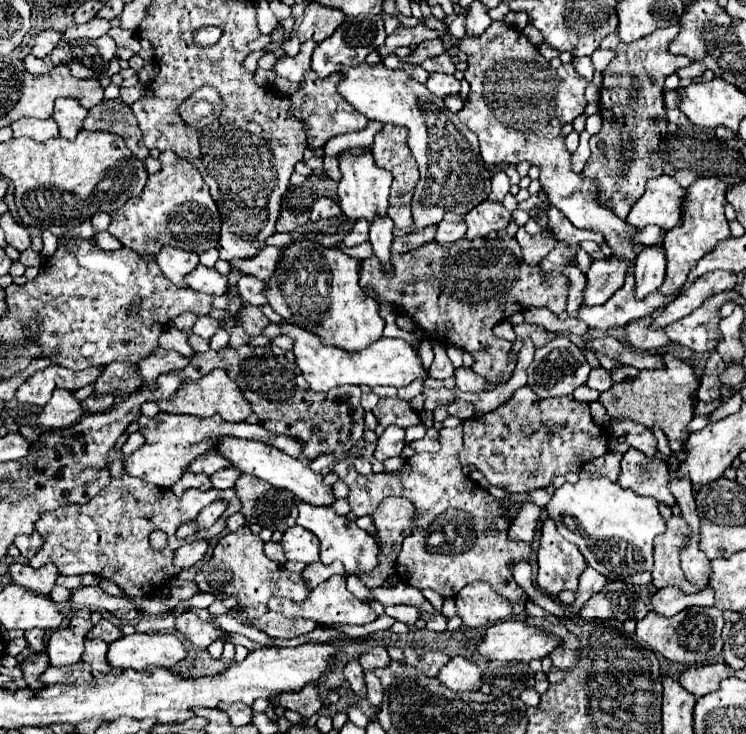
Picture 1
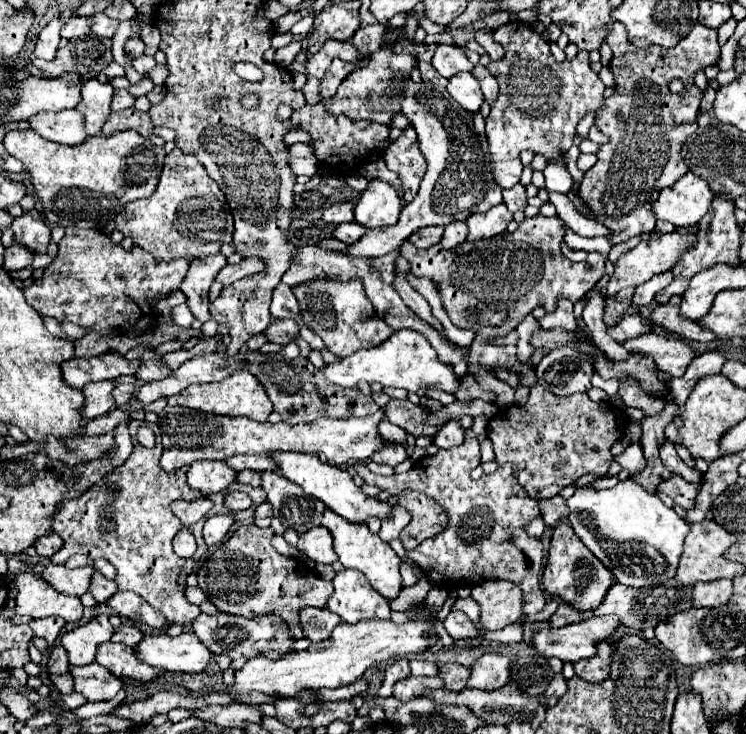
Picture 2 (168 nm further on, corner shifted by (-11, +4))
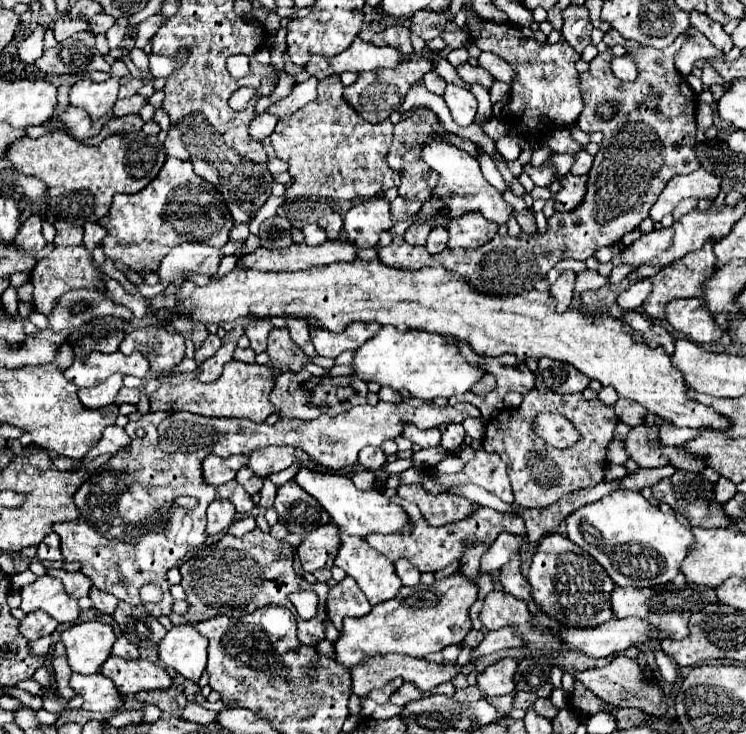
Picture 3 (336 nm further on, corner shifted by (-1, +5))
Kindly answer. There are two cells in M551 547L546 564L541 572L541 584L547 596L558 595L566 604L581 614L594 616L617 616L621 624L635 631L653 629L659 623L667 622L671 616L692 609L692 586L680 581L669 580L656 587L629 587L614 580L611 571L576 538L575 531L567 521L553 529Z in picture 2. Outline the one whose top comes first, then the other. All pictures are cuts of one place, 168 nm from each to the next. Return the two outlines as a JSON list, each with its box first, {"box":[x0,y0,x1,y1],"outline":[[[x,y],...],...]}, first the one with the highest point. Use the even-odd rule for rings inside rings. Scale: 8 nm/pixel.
[{"box":[541,521,614,615],"outline":[[[567,521],[555,526],[550,544],[547,562],[543,564],[541,572],[541,584],[545,594],[549,597],[558,595],[563,604],[581,611],[581,614],[593,615],[595,609],[605,600],[609,588],[614,585],[611,571],[576,538],[575,531],[572,531]]]},{"box":[593,580,692,631],"outline":[[[669,580],[666,584],[656,585],[656,587],[629,587],[621,583],[614,582],[609,588],[607,596],[599,608],[593,612],[594,616],[617,616],[621,624],[635,631],[645,631],[653,629],[659,623],[667,622],[671,616],[682,611],[692,609],[692,586],[683,585],[680,581]]]}]

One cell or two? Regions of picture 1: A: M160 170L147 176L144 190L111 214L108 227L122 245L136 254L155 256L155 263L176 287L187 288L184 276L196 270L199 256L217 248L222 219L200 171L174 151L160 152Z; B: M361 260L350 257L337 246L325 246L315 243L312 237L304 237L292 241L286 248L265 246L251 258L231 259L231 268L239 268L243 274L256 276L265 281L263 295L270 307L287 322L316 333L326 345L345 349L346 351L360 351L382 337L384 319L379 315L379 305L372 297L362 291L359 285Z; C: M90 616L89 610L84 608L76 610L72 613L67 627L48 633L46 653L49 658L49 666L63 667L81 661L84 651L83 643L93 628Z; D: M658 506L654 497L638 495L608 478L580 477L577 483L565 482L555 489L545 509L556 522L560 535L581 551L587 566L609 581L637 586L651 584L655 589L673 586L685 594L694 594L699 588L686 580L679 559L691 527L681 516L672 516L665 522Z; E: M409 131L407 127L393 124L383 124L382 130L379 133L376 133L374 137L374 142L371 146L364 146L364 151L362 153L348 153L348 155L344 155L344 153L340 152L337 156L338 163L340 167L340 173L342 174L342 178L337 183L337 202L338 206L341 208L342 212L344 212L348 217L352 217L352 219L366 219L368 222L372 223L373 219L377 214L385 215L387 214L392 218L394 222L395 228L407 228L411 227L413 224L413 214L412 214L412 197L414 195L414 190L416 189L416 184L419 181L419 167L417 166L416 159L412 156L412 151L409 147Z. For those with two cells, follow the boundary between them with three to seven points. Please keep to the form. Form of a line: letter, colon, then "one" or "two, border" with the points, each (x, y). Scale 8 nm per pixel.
A: two, border (156, 255), (163, 245), (169, 245), (180, 249), (192, 250), (198, 256)
B: two, border (283, 248), (273, 273), (266, 281)
C: one
D: two, border (666, 522), (664, 529), (652, 543), (651, 583)
E: two, border (371, 146), (370, 149), (375, 162), (387, 169), (392, 176), (388, 192), (387, 213)

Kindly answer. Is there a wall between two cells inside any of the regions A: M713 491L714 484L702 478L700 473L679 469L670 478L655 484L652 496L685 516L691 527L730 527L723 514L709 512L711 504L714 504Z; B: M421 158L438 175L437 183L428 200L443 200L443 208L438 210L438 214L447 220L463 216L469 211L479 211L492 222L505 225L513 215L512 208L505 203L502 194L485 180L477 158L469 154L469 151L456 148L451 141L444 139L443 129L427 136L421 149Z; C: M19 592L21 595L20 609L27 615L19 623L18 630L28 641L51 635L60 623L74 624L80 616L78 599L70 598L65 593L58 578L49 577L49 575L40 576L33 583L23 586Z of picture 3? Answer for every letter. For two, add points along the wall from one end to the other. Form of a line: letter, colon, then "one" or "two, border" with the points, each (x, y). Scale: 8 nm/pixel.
A: one
B: one
C: two, border (27, 614), (40, 609), (60, 622)

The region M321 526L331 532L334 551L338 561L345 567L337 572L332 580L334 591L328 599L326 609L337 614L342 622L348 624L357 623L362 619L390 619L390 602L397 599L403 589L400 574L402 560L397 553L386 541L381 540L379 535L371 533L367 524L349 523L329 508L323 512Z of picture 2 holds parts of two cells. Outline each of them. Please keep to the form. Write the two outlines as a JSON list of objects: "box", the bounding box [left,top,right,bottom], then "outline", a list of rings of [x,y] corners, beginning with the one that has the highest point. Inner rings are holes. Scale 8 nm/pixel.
[{"box":[321,508,403,602],"outline":[[[329,508],[323,512],[321,526],[326,527],[331,532],[334,551],[343,567],[364,573],[368,583],[379,591],[383,598],[390,602],[397,599],[401,589],[403,589],[403,580],[400,574],[402,560],[386,541],[381,540],[379,535],[371,533],[367,524],[349,523],[340,515],[331,512]]]},{"box":[326,568,390,624],"outline":[[[344,568],[332,580],[334,591],[326,609],[337,614],[342,622],[353,624],[362,619],[390,619],[390,601],[368,583],[364,573]]]}]

